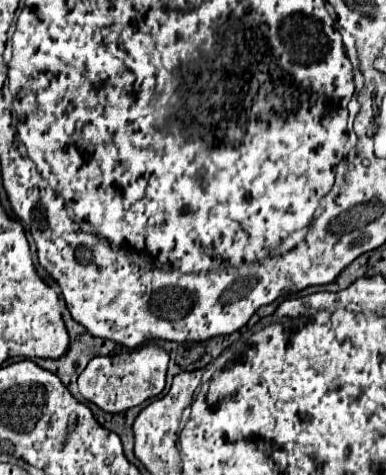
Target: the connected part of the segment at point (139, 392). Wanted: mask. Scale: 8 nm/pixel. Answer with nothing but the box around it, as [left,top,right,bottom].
[79,343,169,413]

